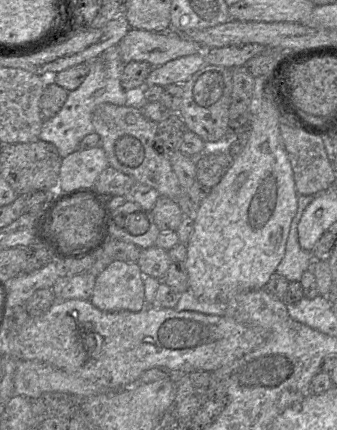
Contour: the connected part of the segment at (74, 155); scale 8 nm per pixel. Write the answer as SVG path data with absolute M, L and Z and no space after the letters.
M102 147L78 149L62 158L59 191L72 191L82 187L94 187L100 173L109 166Z

